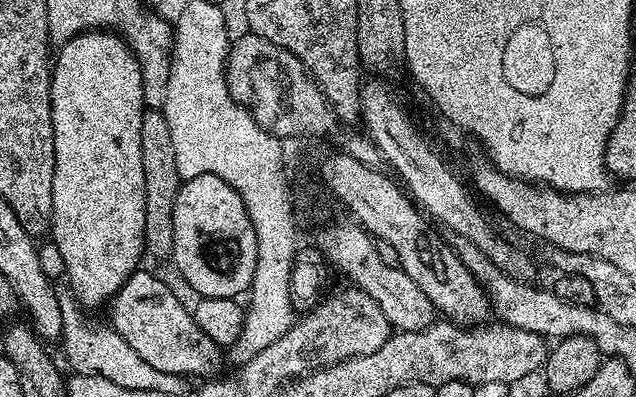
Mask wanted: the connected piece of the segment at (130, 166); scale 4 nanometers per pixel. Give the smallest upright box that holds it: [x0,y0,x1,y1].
[50,30,145,310]

